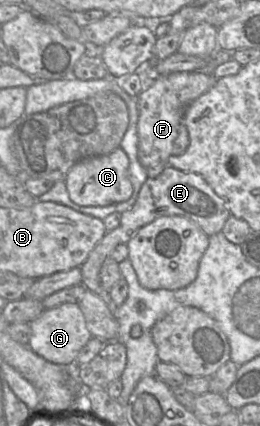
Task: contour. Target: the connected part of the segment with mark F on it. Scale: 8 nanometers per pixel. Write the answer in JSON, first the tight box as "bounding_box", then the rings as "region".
{"bounding_box":[136,71,217,178],"region":[[[183,71],[167,75],[150,74],[142,79],[142,92],[136,97],[138,106],[138,160],[148,178],[159,175],[168,165],[171,156],[185,152],[189,135],[184,115],[190,104],[208,91],[217,81],[213,74]]]}

